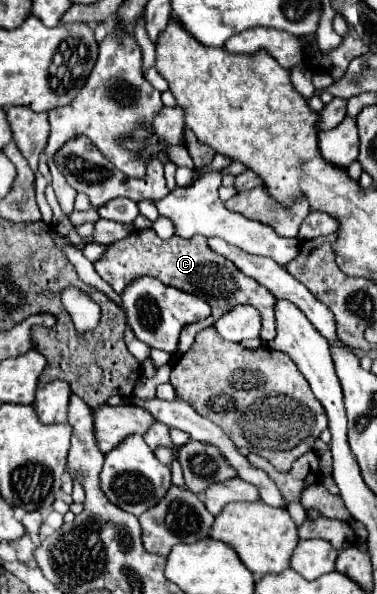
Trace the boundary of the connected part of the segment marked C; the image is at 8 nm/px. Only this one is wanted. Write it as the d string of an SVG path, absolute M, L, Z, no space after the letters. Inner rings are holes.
M134 230L128 240L118 240L116 244L110 244L108 252L104 254L102 260L94 264L96 272L120 294L124 292L124 286L128 286L128 280L136 280L136 276L152 276L160 280L162 284L174 286L178 290L184 290L188 294L196 294L202 300L206 300L212 308L212 314L202 320L200 324L188 324L182 328L180 334L180 344L178 352L184 354L192 346L196 334L202 328L214 326L220 316L224 316L230 308L236 304L252 304L260 310L262 314L262 340L270 342L276 336L276 326L274 326L274 296L252 280L250 276L244 276L230 260L222 258L216 252L210 252L206 238L192 238L192 240L182 240L178 236L172 236L170 240L162 240L156 236L152 230Z

